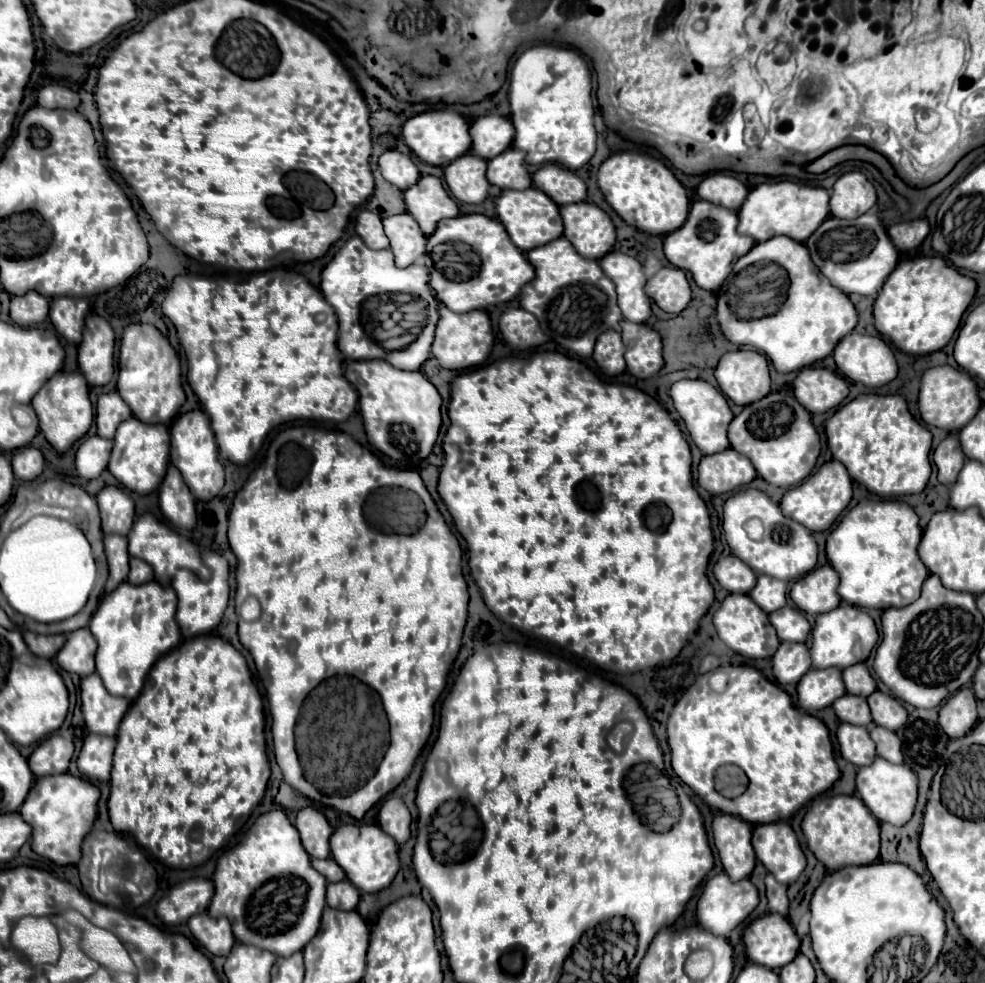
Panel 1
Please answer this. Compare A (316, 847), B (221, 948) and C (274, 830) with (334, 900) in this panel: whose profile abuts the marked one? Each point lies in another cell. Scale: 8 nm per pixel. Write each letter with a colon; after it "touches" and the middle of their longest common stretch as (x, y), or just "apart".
A: apart
B: apart
C: touches (325, 894)

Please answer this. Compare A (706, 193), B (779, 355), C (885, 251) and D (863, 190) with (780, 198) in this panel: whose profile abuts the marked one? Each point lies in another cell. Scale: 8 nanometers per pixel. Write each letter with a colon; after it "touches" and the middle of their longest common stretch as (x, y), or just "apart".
A: touches (744, 201)
B: touches (782, 235)
C: touches (816, 229)
D: touches (829, 203)

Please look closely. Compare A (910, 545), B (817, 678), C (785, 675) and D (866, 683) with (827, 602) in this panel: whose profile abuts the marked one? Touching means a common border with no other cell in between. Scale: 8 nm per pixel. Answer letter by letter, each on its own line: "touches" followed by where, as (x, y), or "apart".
A: touches (839, 580)
B: apart
C: apart
D: apart

